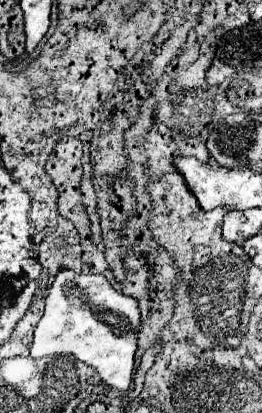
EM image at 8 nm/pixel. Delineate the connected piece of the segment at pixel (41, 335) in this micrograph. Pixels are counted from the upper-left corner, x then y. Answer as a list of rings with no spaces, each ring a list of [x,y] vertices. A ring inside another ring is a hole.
[[[63,269],[49,287],[45,313],[35,327],[31,355],[35,359],[59,353],[75,355],[79,361],[91,365],[103,383],[119,391],[127,391],[131,385],[139,331],[141,309],[135,297],[115,291],[105,275],[83,275]]]

